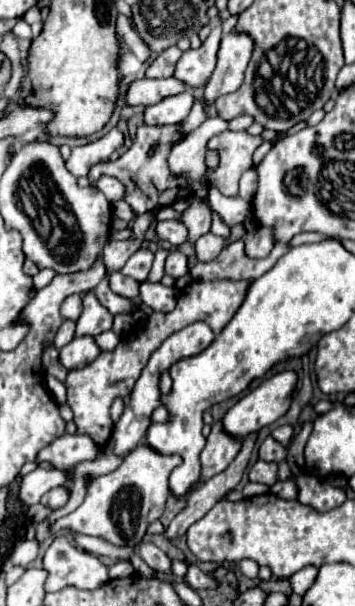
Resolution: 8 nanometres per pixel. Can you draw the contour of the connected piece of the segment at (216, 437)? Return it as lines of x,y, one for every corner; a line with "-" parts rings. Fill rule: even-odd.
215,421
211,427
211,435
207,437
207,445
201,451
201,479
197,485
193,485
193,489
203,485
213,475
225,471
239,453
239,449
241,449
241,441
225,435
221,431
221,423

